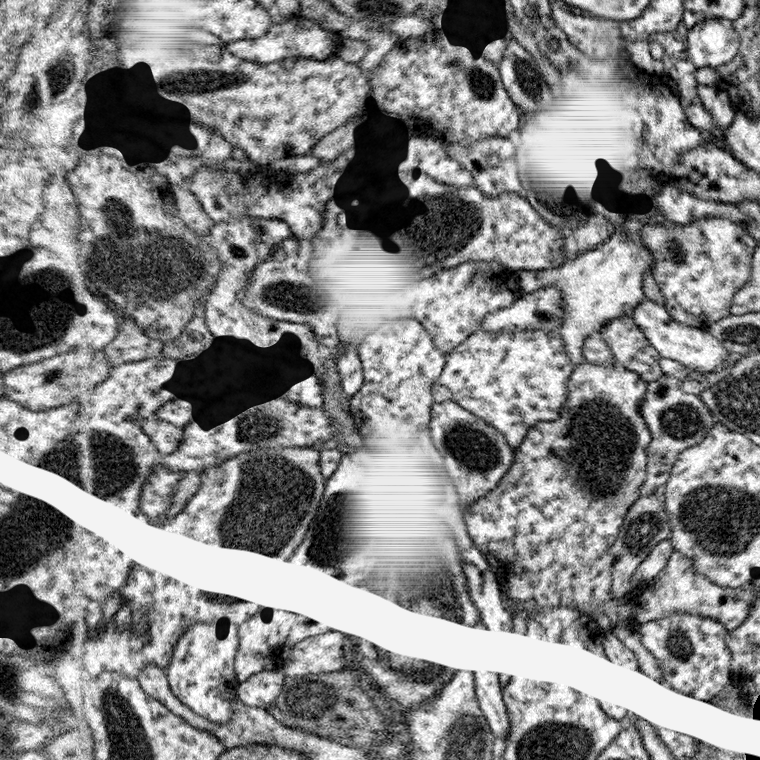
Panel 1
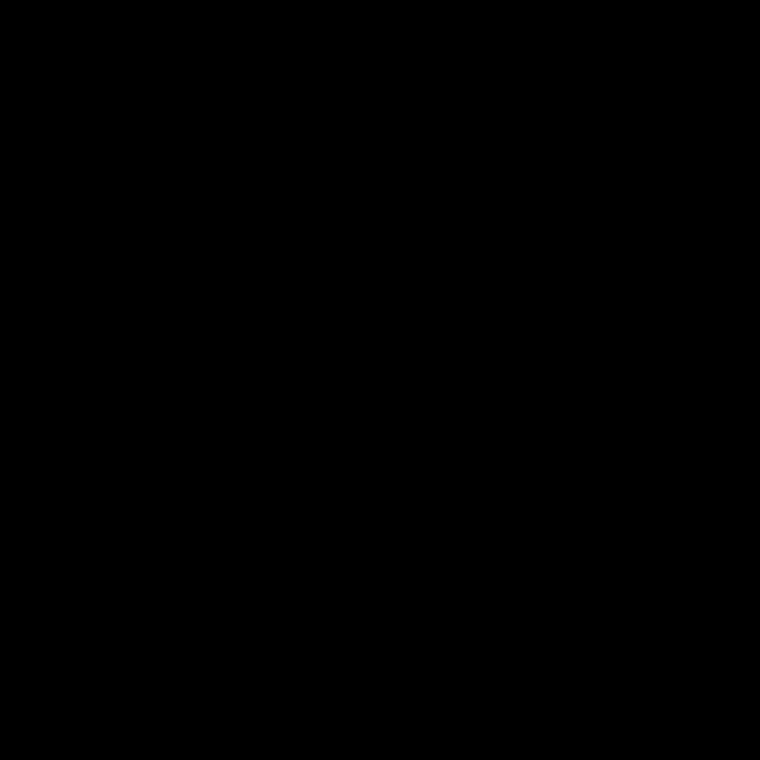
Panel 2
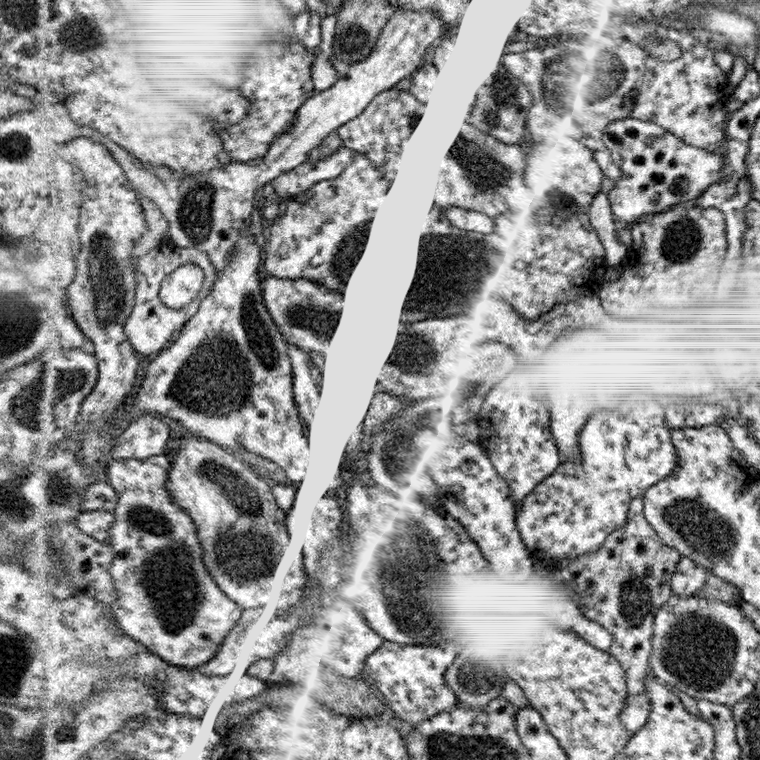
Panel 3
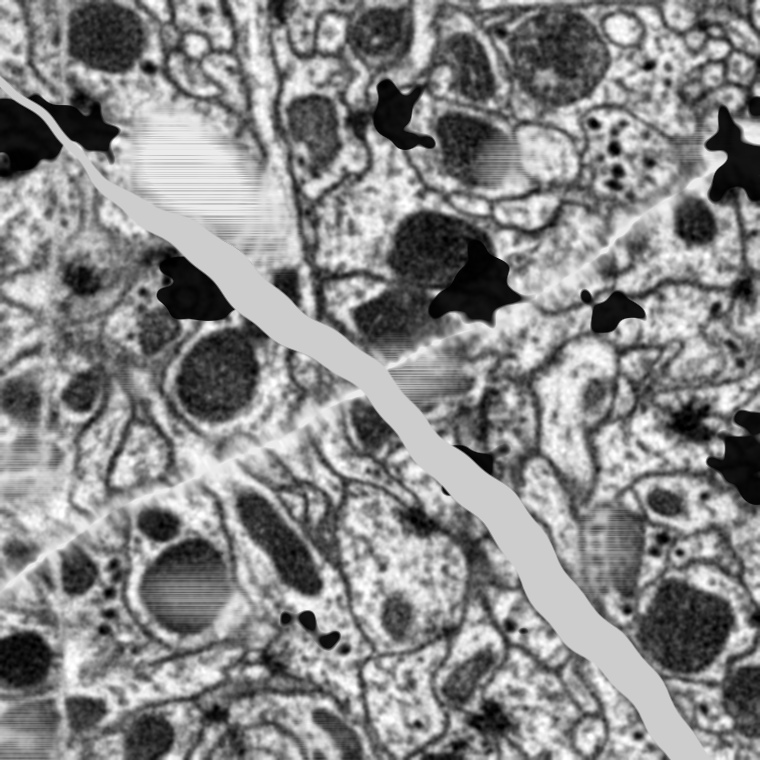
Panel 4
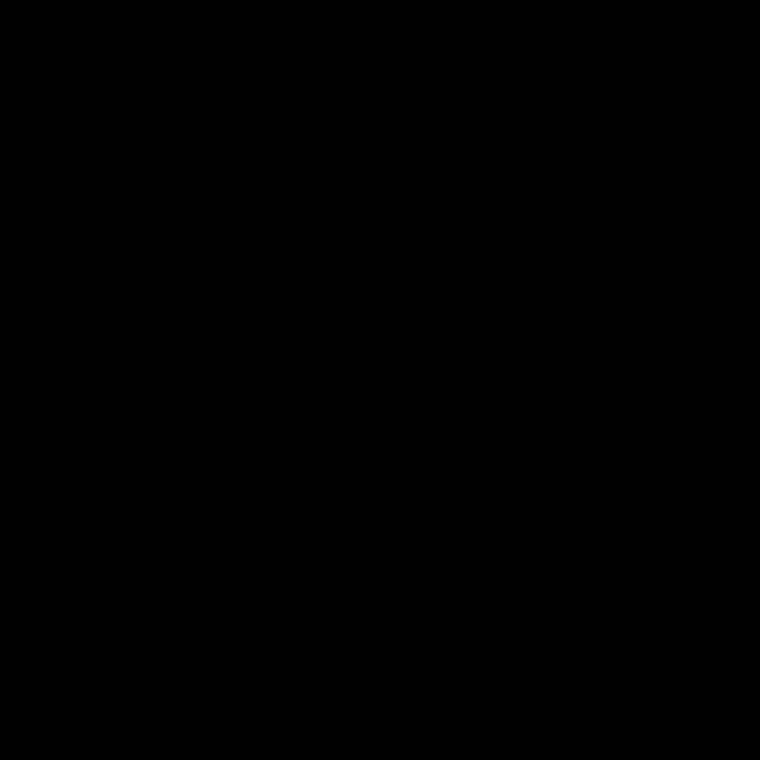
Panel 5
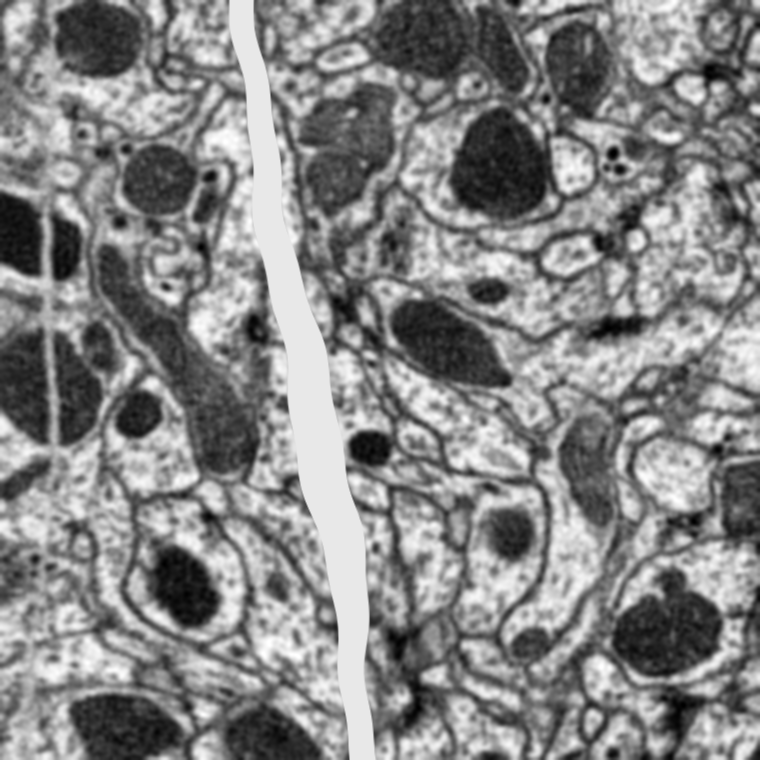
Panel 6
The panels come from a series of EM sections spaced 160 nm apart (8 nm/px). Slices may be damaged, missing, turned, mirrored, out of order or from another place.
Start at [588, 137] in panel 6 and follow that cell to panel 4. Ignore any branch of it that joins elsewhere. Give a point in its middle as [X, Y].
[630, 159]

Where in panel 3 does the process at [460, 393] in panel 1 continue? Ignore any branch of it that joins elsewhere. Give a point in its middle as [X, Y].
[515, 428]

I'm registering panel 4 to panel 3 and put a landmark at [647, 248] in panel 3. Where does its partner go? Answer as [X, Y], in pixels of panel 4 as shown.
[658, 231]

